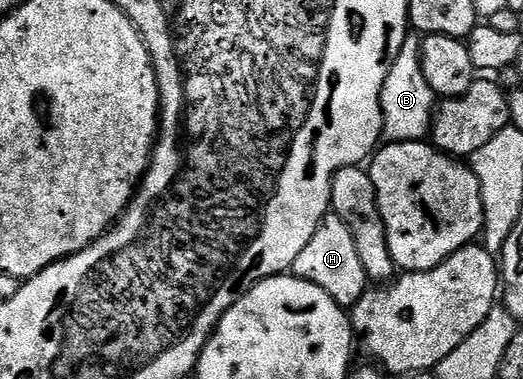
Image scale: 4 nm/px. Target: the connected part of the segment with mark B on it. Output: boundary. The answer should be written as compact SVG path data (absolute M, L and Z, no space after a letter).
M407 33L400 52L394 57L388 76L384 80L384 88L380 92L382 105L382 137L387 143L420 142L431 133L436 109L436 95L428 88L428 80L424 80L424 72L420 72L420 38L417 33Z

